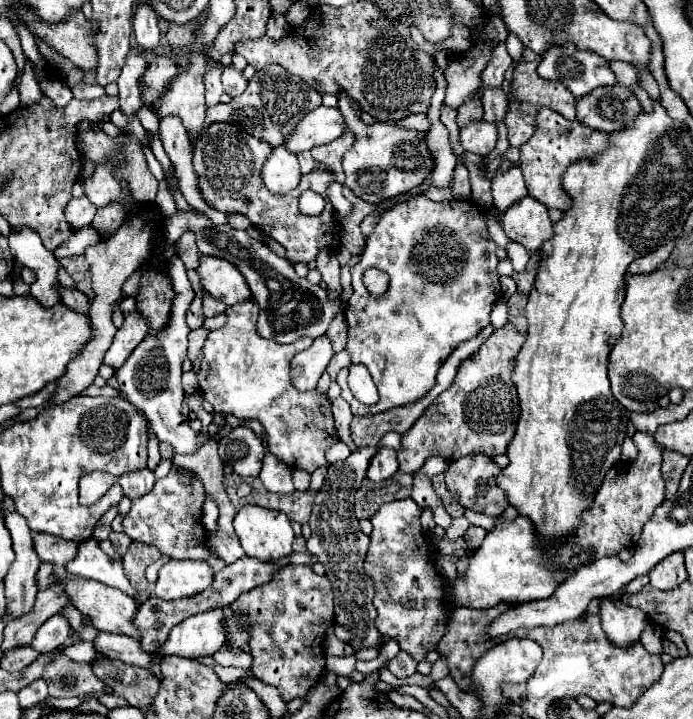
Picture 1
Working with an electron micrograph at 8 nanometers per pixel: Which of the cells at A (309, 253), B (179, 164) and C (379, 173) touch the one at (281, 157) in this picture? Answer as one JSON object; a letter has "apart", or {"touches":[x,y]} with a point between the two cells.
{"A":{"touches":[266,186]},"B":"apart","C":"apart"}

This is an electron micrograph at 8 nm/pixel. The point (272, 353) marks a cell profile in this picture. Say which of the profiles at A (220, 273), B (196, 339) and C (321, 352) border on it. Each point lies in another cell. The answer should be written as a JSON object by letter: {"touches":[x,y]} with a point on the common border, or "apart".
{"A":{"touches":[240,303]},"B":{"touches":[205,340]},"C":{"touches":[289,371]}}

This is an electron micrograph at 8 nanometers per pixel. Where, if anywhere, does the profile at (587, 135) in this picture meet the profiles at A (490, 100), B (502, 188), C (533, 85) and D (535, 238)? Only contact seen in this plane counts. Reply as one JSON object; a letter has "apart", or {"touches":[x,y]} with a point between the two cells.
{"A":"apart","B":{"touches":[523,180]},"C":{"touches":[535,120]},"D":{"touches":[539,201]}}

